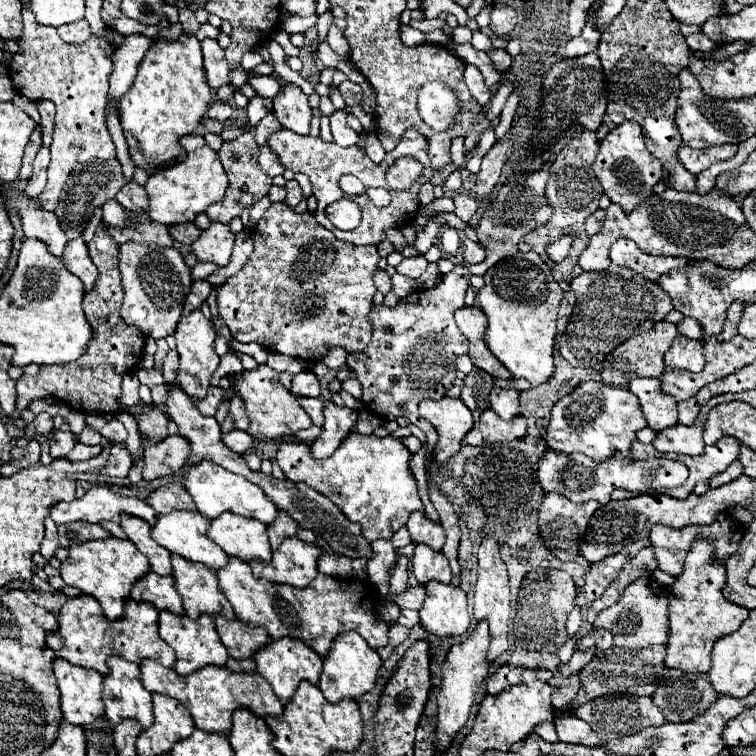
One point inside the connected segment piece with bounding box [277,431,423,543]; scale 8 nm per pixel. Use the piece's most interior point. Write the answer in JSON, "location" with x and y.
{"location":[368,477]}

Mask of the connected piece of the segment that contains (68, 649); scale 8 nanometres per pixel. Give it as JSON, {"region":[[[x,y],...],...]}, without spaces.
{"region":[[[89,595],[69,597],[57,615],[57,621],[59,621],[57,633],[47,633],[47,645],[55,651],[57,657],[67,659],[73,665],[91,667],[103,675],[109,671],[105,663],[109,655],[121,655],[135,663],[149,657],[161,663],[163,667],[173,667],[175,653],[165,641],[161,641],[157,633],[157,617],[159,617],[159,611],[153,609],[153,605],[127,599],[123,617],[111,621],[103,617],[95,597],[89,597]]]}

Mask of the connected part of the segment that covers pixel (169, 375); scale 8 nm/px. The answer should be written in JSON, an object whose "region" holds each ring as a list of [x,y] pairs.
{"region":[[[169,351],[167,353],[167,359],[163,363],[163,377],[165,381],[175,381],[177,377],[177,369],[179,369],[179,357],[177,357],[177,351]]]}

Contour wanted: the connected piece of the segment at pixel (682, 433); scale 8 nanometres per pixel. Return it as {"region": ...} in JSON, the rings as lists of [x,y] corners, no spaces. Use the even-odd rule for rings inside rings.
{"region":[[[725,393],[725,395],[715,395],[709,403],[705,403],[699,411],[699,417],[693,425],[685,427],[685,425],[673,425],[665,431],[661,431],[657,435],[657,439],[653,441],[653,447],[659,449],[661,453],[683,453],[683,455],[701,455],[705,449],[703,443],[703,429],[705,429],[705,421],[707,421],[707,413],[711,407],[725,403],[725,401],[733,401],[733,399],[741,399],[739,393]]]}

